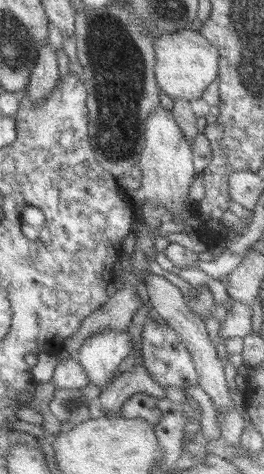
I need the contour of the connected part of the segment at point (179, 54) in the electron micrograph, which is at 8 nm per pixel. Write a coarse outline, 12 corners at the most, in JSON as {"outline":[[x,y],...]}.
{"outline":[[197,31],[162,33],[153,78],[170,99],[198,99],[218,50]]}

